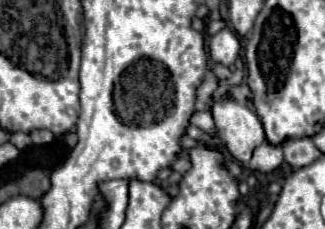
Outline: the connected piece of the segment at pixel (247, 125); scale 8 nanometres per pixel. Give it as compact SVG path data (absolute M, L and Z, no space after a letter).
M221 99L211 109L217 129L217 145L225 147L233 159L247 163L253 149L265 141L263 125L255 111L235 99Z

